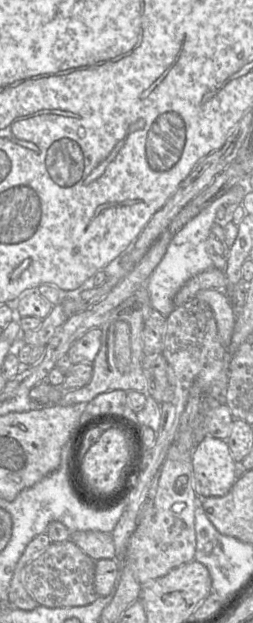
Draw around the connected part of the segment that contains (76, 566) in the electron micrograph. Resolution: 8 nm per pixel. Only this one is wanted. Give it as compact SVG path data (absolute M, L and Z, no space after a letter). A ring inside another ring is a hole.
M71 540L52 542L26 565L23 586L40 606L87 606L98 598L94 587L95 565L96 562Z

